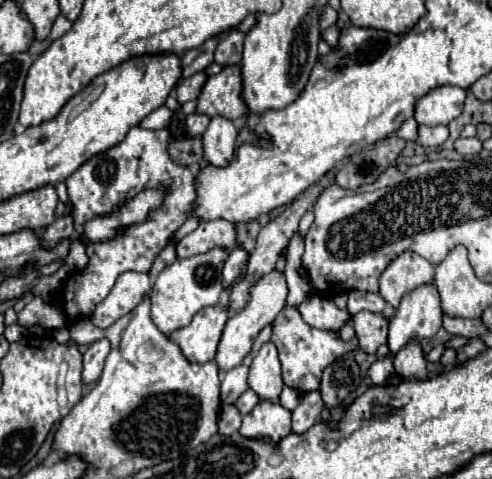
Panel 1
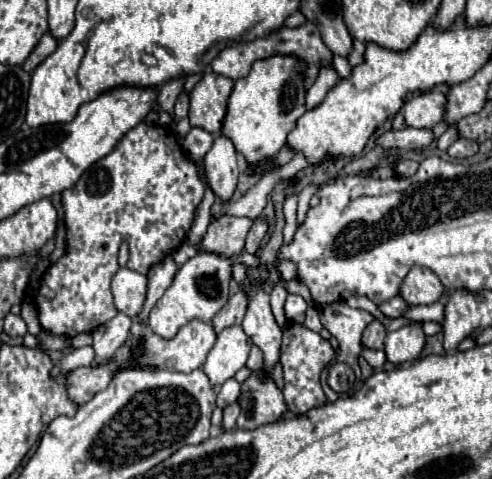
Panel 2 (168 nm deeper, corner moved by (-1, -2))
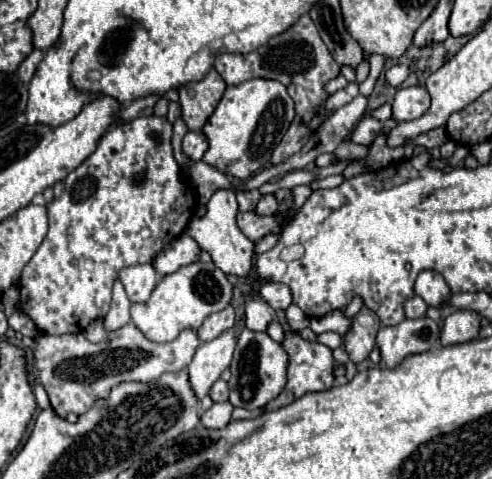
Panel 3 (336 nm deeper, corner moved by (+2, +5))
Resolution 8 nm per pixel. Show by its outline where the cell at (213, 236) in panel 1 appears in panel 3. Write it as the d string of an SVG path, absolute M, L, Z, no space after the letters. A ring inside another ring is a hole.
M239 212L237 214L237 226L253 242L261 240L263 236L267 236L271 232L279 232L281 230L279 220L275 216L265 218L265 216L257 216L255 212Z

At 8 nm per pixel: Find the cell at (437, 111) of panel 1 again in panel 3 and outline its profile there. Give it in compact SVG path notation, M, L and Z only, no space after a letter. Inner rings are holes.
M423 86L401 88L397 90L393 100L393 118L397 122L415 120L429 110L429 104L431 104L431 96Z

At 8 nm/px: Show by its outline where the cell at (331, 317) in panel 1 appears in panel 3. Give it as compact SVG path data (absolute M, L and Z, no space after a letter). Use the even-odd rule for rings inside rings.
M267 282L259 290L261 298L269 302L273 310L287 310L293 304L293 294L289 292L287 284L277 284L277 282Z

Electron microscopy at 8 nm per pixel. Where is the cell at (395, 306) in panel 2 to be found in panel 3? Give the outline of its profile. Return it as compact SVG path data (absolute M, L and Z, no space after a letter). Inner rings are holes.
M413 296L413 298L405 300L403 310L405 310L405 316L407 316L407 318L421 318L421 316L425 316L425 312L427 312L427 304L423 302L423 298Z

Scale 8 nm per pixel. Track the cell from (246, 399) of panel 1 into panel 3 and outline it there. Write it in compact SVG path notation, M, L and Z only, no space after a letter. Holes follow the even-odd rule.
M219 402L201 414L201 422L205 428L225 428L231 422L231 412L233 412L233 404Z

